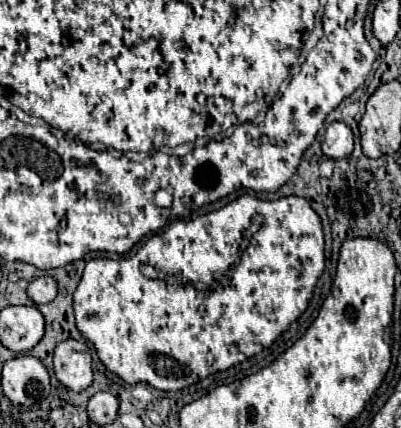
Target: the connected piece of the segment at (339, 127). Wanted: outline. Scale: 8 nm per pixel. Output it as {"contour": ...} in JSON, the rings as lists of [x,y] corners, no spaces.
{"contour":[[[334,121],[328,125],[324,141],[322,141],[322,151],[330,159],[344,159],[352,153],[352,131],[346,123]]]}

